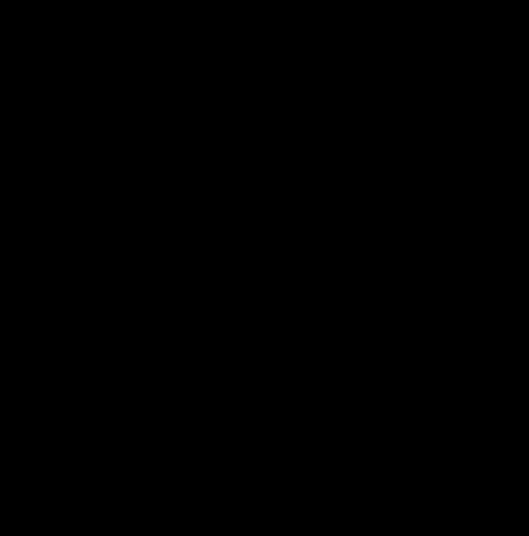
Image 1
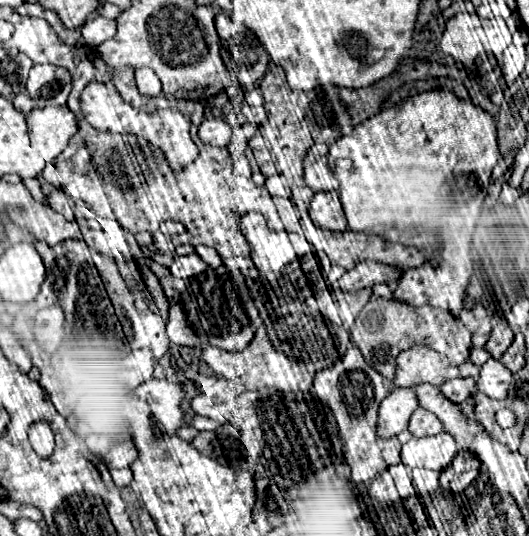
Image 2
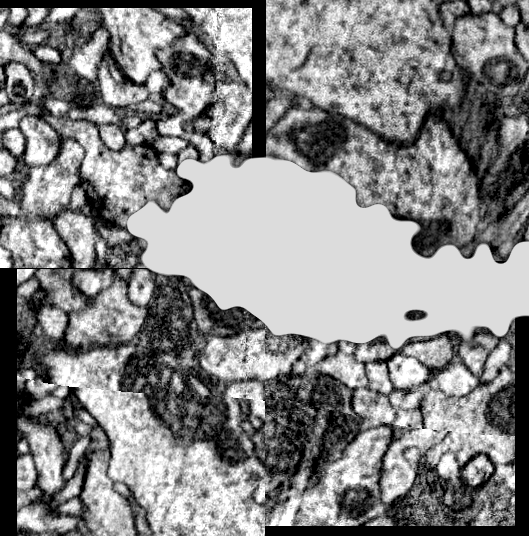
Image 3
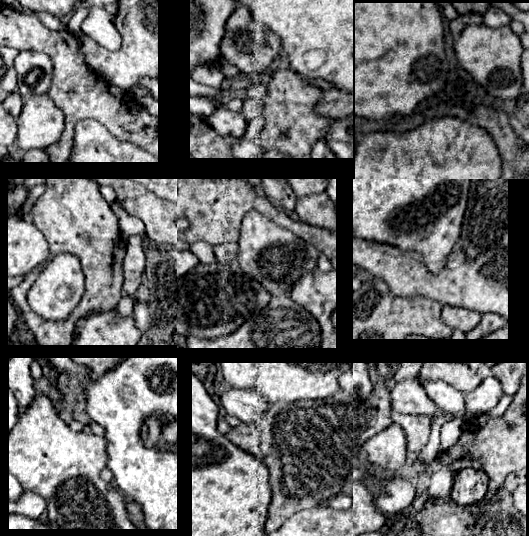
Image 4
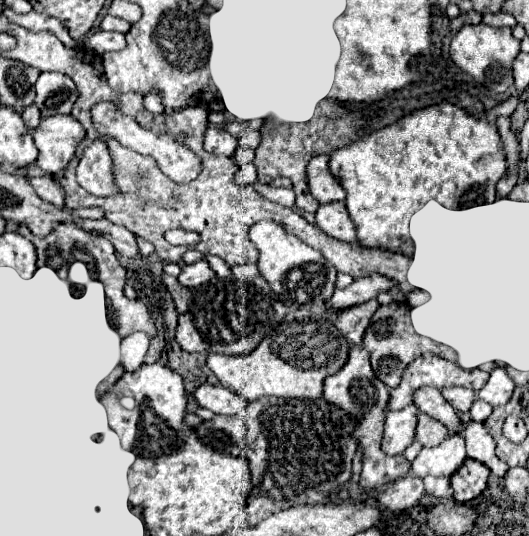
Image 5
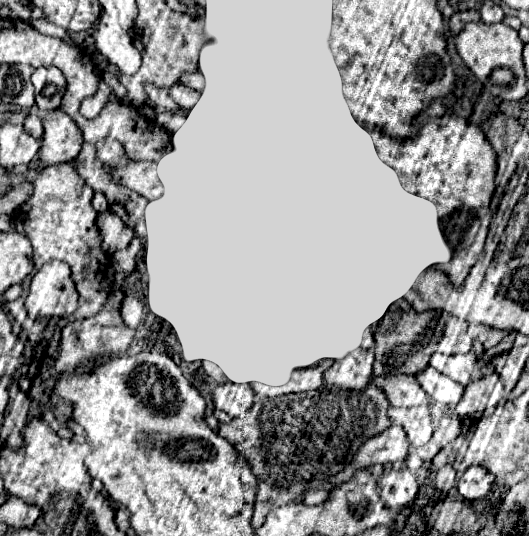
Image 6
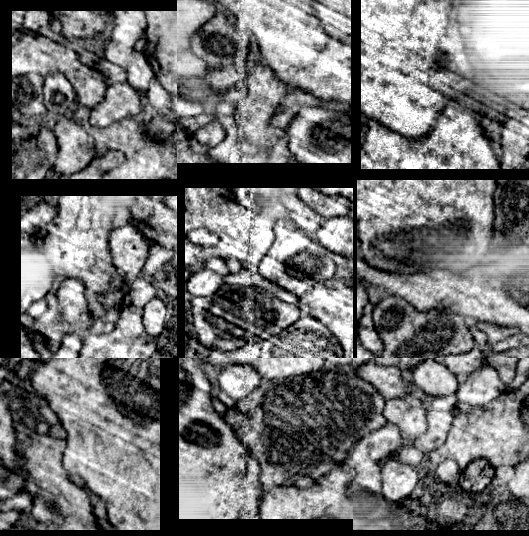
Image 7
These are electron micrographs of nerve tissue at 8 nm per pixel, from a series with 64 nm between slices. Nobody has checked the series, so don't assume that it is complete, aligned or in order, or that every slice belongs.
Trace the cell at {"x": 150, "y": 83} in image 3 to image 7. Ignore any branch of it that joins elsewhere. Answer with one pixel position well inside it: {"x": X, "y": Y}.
{"x": 186, "y": 65}

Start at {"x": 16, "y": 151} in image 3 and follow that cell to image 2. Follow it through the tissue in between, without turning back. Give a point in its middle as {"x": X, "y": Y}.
{"x": 22, "y": 103}

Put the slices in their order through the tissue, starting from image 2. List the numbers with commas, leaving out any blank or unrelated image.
2, 5, 4, 6, 7, 3

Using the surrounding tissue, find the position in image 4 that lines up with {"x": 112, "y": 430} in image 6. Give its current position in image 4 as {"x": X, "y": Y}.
{"x": 120, "y": 423}

